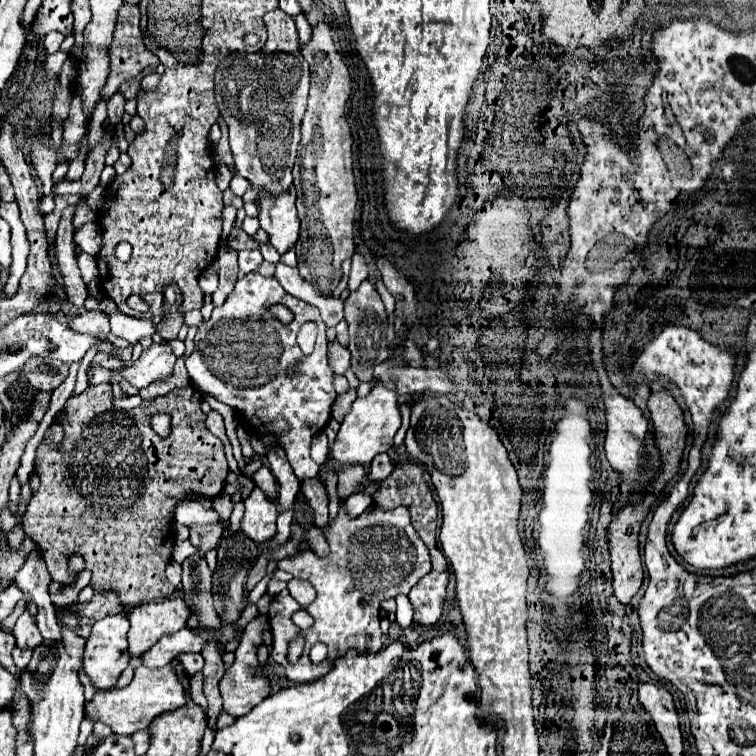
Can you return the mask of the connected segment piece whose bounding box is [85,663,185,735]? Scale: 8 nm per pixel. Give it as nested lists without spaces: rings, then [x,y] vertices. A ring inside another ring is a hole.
[[[169,663],[167,667],[161,667],[161,669],[137,667],[135,677],[129,685],[121,689],[97,691],[93,699],[85,705],[85,715],[93,723],[103,721],[117,735],[133,735],[135,731],[147,729],[153,717],[161,715],[163,711],[173,711],[175,707],[181,707],[181,705],[185,705],[185,691],[177,679],[175,665]]]

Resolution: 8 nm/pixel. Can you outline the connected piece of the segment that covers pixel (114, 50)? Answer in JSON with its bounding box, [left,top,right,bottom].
[101,3,159,101]

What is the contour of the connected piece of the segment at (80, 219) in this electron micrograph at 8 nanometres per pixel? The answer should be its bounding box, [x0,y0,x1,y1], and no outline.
[73,201,91,229]

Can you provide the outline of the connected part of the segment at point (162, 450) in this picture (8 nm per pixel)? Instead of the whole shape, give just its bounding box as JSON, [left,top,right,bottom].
[23,383,227,607]

